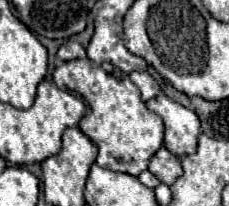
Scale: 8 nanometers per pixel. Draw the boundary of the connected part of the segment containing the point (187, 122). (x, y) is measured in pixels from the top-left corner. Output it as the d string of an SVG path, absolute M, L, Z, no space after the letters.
M163 92L147 102L147 108L159 114L165 122L165 148L175 156L193 154L197 148L197 138L201 134L199 116L175 100L167 98Z

